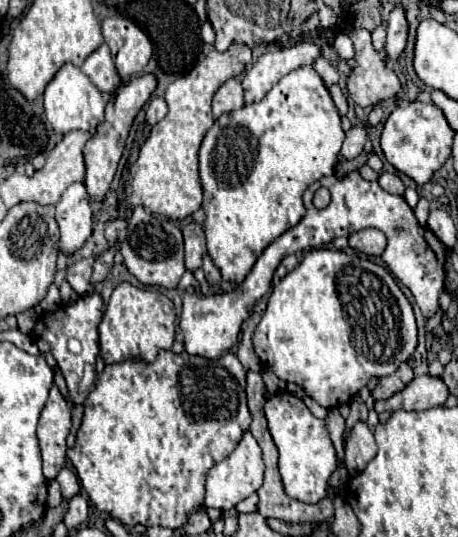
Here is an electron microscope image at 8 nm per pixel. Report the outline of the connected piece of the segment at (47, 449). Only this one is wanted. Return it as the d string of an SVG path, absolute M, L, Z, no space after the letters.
M53 385L37 427L37 439L43 457L43 475L47 481L53 481L61 471L61 467L67 463L65 439L69 435L69 429L71 429L71 409L61 397L59 389Z

